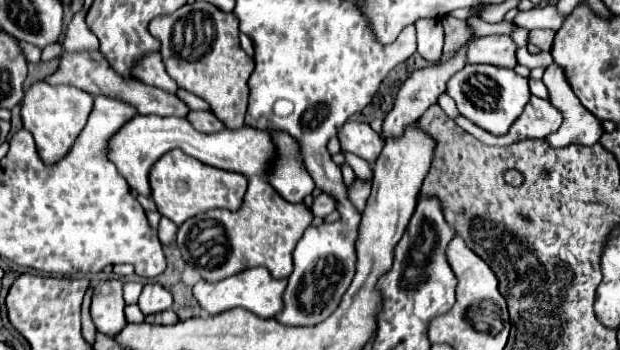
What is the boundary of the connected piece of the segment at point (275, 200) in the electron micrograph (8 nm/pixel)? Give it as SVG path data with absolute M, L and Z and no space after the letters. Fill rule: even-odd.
M251 177L249 179L249 187L245 193L245 199L241 203L241 209L233 211L223 211L223 209L211 209L205 211L201 215L195 215L191 219L187 219L179 231L177 231L177 247L183 255L183 259L205 279L205 281L221 281L229 275L241 273L249 267L267 267L271 277L275 279L285 279L289 277L291 269L293 269L293 249L297 245L297 241L301 239L303 231L311 225L313 215L311 211L301 203L301 205L293 205L289 201L285 201L271 185L269 181L265 181L263 177Z

